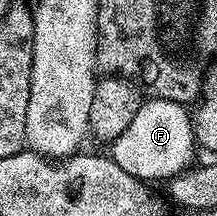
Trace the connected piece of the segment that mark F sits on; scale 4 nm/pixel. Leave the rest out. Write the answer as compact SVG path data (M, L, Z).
M147 98L141 102L138 114L130 121L130 125L112 141L111 147L110 157L135 179L143 179L147 183L154 183L154 180L160 179L161 181L170 180L187 170L194 161L192 157L194 149L196 150L196 142L192 129L191 114L185 104L166 101L165 99Z

